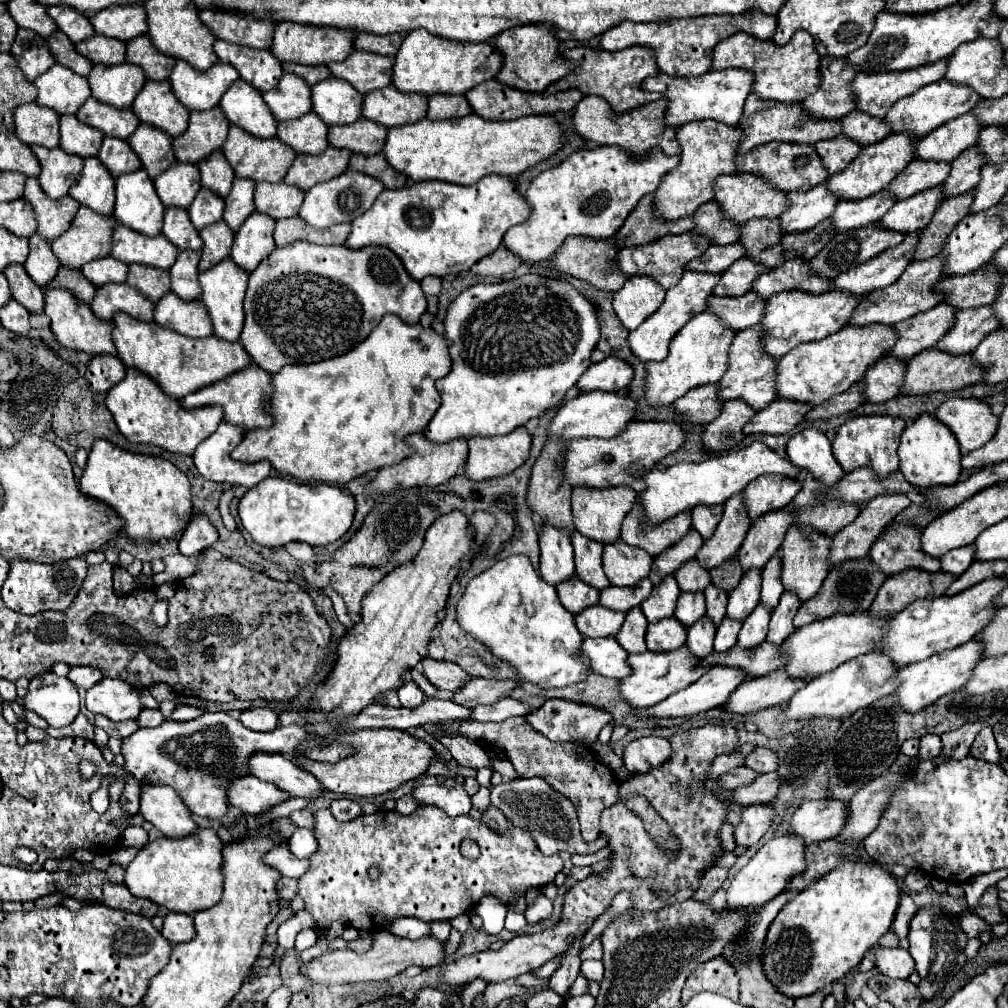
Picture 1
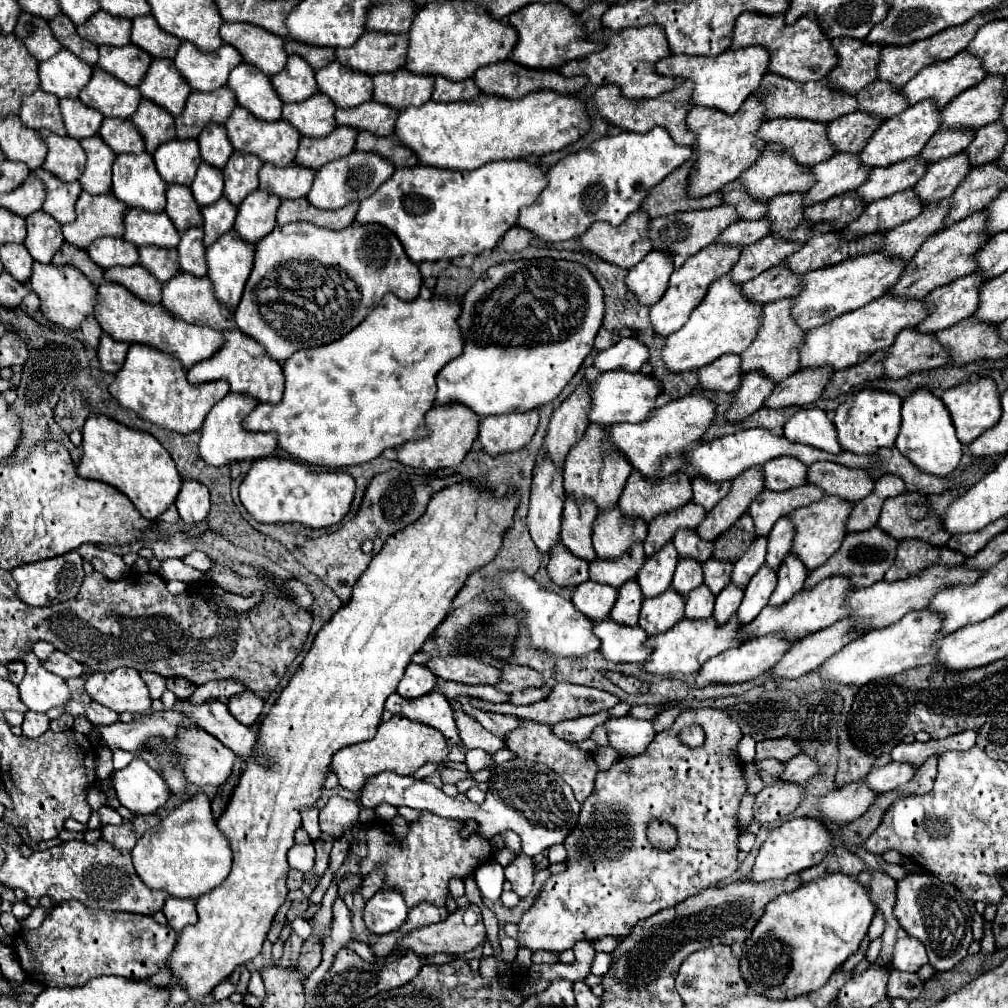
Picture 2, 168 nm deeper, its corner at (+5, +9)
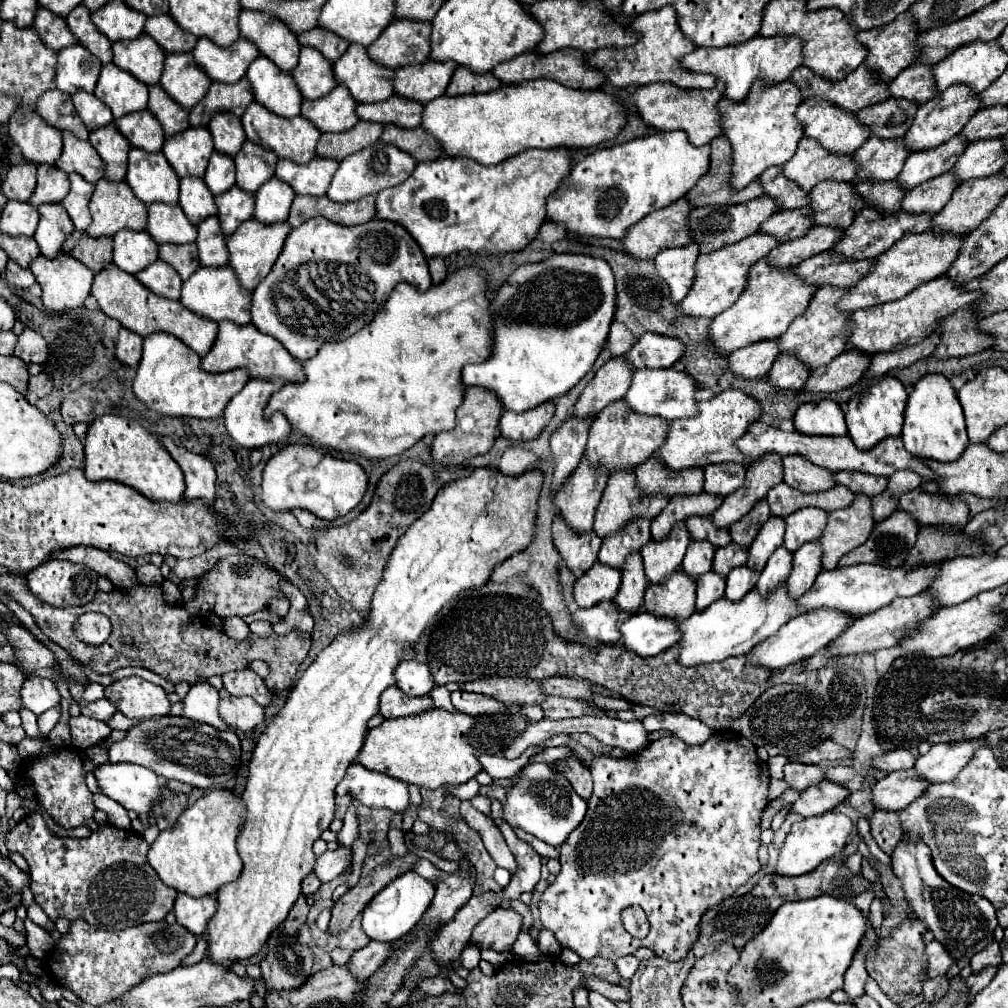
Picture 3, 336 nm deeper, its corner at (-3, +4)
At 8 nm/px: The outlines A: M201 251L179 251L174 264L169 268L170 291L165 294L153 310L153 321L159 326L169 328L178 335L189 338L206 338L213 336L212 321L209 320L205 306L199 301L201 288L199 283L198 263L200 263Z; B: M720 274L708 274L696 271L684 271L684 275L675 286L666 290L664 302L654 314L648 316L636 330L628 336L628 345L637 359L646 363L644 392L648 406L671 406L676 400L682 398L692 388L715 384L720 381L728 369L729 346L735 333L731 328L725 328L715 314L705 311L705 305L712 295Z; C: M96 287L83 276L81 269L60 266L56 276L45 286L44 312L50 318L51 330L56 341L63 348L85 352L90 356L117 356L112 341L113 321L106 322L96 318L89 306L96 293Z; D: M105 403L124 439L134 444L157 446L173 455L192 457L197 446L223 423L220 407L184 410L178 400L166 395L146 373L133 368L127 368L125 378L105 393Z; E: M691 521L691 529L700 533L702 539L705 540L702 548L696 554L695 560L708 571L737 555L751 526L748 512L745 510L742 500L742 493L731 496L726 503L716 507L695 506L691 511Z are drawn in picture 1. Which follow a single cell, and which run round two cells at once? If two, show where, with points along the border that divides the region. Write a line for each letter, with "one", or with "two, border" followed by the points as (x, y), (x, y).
A: two, border (171, 291), (185, 301), (190, 301), (194, 298), (198, 300)
B: two, border (704, 311), (697, 313), (670, 340), (667, 355), (663, 359), (646, 363)
C: two, border (45, 290), (47, 288), (67, 289), (80, 301), (84, 301), (88, 305)
D: one
E: two, border (723, 505), (722, 515), (715, 530), (705, 540)

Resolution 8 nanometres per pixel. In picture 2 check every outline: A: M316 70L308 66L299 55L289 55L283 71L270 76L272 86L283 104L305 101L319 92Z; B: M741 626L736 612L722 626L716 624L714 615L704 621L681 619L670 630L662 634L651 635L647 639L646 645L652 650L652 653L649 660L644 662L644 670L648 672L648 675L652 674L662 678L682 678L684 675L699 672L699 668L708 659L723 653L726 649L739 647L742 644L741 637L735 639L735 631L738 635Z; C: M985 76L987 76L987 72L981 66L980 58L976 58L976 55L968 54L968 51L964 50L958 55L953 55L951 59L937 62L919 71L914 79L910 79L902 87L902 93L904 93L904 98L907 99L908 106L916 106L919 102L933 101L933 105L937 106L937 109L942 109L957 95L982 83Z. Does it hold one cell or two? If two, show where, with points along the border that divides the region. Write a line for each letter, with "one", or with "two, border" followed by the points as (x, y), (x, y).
A: one
B: one
C: one

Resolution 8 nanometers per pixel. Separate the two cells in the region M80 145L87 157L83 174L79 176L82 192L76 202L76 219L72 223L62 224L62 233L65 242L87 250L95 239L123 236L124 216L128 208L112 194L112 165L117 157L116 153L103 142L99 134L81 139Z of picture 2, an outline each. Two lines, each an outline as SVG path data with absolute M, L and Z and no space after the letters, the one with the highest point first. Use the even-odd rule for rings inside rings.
M100 135L80 140L87 163L83 174L79 176L82 190L91 195L102 195L112 192L112 165L117 157L116 153L103 142Z
M85 190L76 202L76 219L62 224L65 242L87 250L95 239L122 237L127 206L112 192L91 195Z

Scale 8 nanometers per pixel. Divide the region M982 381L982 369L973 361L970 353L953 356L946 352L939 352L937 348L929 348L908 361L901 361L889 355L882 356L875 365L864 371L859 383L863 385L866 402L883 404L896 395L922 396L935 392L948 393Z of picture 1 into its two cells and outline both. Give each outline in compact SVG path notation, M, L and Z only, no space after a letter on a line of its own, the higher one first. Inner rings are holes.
M929 348L906 361L904 377L899 386L899 395L922 396L935 392L948 393L982 381L982 369L973 361L970 353L953 356L946 352L939 352L937 348Z
M885 355L864 371L859 383L863 385L863 395L870 404L883 404L899 395L899 386L905 372L906 361Z

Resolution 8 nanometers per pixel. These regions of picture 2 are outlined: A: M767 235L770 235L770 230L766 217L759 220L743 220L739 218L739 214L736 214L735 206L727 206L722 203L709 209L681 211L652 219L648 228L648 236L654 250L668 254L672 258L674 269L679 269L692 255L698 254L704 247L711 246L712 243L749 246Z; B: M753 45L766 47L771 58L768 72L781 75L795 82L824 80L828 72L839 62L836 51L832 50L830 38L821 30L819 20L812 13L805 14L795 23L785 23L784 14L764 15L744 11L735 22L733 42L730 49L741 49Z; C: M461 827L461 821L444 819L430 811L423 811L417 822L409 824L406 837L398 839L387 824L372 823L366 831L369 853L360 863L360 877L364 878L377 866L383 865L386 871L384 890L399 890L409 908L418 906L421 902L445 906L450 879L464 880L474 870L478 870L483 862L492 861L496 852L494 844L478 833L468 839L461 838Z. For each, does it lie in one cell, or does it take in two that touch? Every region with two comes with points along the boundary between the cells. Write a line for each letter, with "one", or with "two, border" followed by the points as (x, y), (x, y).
A: two, border (740, 219), (729, 224), (716, 237), (716, 241)
B: one
C: one

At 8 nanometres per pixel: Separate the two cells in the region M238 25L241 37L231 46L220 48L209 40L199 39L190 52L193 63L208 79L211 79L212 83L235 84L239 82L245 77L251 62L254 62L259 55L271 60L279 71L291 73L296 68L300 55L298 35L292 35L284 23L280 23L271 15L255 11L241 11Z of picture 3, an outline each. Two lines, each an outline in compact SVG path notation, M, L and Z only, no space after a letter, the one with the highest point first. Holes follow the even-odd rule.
M241 11L239 33L253 43L260 56L271 60L279 71L291 73L296 68L300 44L298 35L292 35L284 23L271 15L255 11Z
M240 37L227 48L216 47L209 40L199 39L192 48L192 61L212 83L235 84L245 77L251 62L260 55L257 47Z

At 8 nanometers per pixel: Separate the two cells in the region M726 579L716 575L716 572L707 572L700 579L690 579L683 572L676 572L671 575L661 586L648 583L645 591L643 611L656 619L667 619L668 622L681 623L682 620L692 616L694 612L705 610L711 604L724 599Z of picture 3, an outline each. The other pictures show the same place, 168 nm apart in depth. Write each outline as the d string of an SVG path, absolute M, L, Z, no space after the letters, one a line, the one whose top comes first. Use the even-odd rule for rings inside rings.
M678 571L661 586L648 583L643 611L656 619L681 623L696 612L696 579Z
M707 572L700 579L696 579L696 611L701 612L711 604L724 599L726 579L716 575L716 572Z

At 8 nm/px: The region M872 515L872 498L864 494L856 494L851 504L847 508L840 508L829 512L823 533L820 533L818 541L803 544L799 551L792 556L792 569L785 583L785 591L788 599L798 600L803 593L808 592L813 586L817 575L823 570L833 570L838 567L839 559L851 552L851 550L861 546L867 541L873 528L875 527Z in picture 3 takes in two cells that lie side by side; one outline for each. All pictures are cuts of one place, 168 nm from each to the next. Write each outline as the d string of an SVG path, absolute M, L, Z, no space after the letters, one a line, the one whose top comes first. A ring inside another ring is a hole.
M856 494L847 508L829 512L823 533L818 538L823 570L838 567L839 559L867 541L875 527L872 498Z
M819 541L803 544L792 556L792 569L785 583L785 591L788 599L797 601L810 590L817 575L823 571Z

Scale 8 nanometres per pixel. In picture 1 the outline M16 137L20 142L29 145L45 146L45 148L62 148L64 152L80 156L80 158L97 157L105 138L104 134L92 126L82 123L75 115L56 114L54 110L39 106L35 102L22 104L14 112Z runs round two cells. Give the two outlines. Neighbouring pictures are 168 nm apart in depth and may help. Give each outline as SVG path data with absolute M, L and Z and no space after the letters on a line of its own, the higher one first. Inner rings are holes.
M29 102L16 108L13 119L20 142L45 148L59 147L60 115L54 110Z
M75 115L60 117L59 134L59 148L83 159L97 157L105 138L100 130L82 123Z

